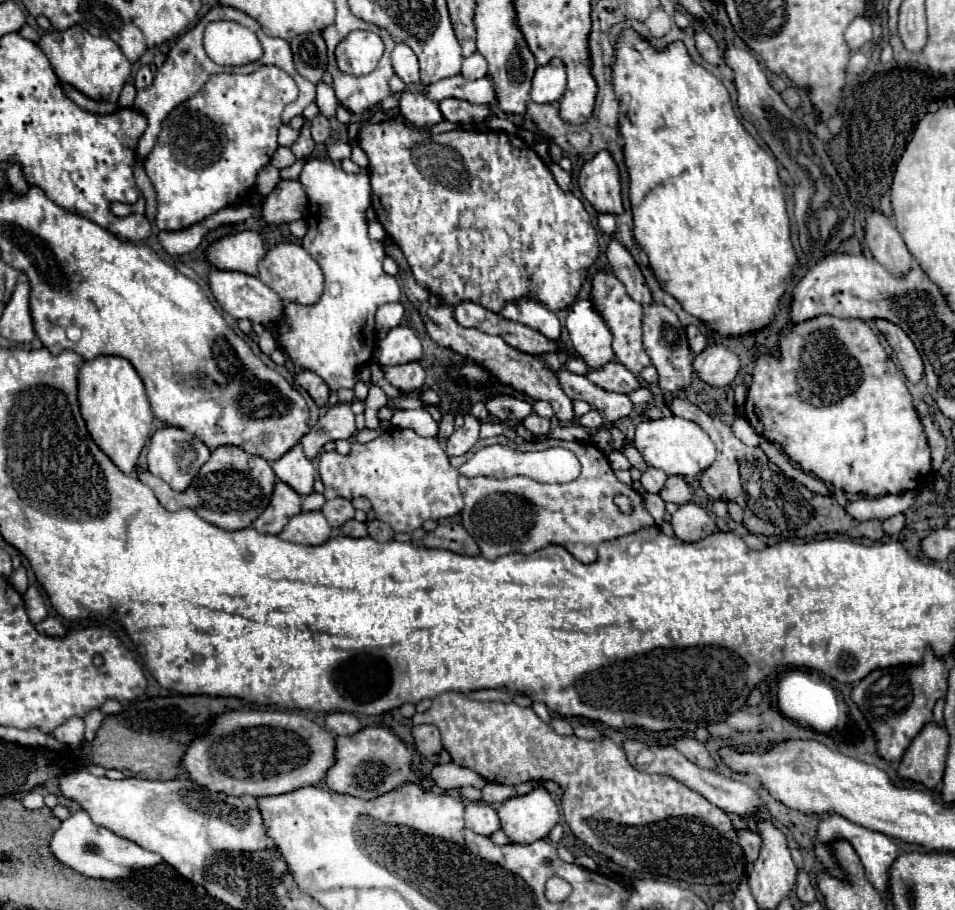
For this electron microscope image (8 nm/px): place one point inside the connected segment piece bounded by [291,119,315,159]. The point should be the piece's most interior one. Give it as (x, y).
(302, 148)

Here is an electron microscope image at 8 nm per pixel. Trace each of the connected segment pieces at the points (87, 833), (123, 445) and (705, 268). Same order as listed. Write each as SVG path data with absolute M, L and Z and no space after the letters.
M79 809L73 813L69 819L61 821L61 827L55 831L51 839L51 851L55 857L71 867L77 873L83 873L87 877L97 877L97 879L123 879L131 871L143 869L143 867L153 867L161 863L161 857L157 853L151 853L137 843L131 843L129 839L123 839L105 827L99 827L91 823L87 811Z
M99 355L91 361L83 361L77 373L77 389L81 415L87 423L89 435L123 473L133 473L139 453L153 427L149 399L135 367L127 359L115 355Z
M623 31L619 43L617 43L617 61L613 65L613 83L615 93L619 99L619 135L623 139L623 151L625 151L625 165L629 169L629 197L631 197L631 211L633 211L633 235L639 243L639 247L647 253L649 265L655 273L655 279L659 281L661 289L669 295L673 295L681 307L701 319L711 331L721 333L723 337L743 337L749 333L757 333L763 327L767 327L775 315L779 313L779 303L783 293L787 291L787 283L793 275L793 267L799 265L799 257L795 253L793 241L791 241L791 223L787 215L787 205L783 197L783 187L777 175L777 163L771 153L761 149L757 141L743 129L741 121L737 119L729 93L725 85L705 71L701 65L693 63L683 43L669 45L667 51L657 53L645 39L641 39L635 31Z

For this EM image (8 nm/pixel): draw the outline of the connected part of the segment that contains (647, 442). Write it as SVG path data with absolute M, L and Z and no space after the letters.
M665 417L657 421L643 421L635 431L635 447L647 461L647 465L665 471L667 475L683 475L687 479L699 477L707 467L713 465L717 449L709 435L693 421L683 417Z

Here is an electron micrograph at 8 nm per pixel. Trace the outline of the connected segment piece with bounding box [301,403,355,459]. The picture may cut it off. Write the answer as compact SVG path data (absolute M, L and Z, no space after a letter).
M337 403L335 407L329 407L329 411L317 421L315 427L311 427L303 439L301 447L309 459L315 459L323 445L337 439L351 439L355 431L355 415L347 403Z

